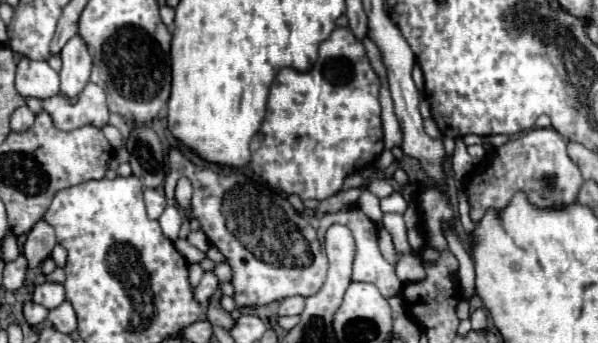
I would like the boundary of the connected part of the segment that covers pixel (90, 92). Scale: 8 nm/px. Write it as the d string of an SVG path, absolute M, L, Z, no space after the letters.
M94 83L86 85L76 105L70 105L64 97L54 95L42 101L42 109L46 109L52 115L54 125L62 131L72 131L84 125L104 127L108 123L106 93L102 87Z

